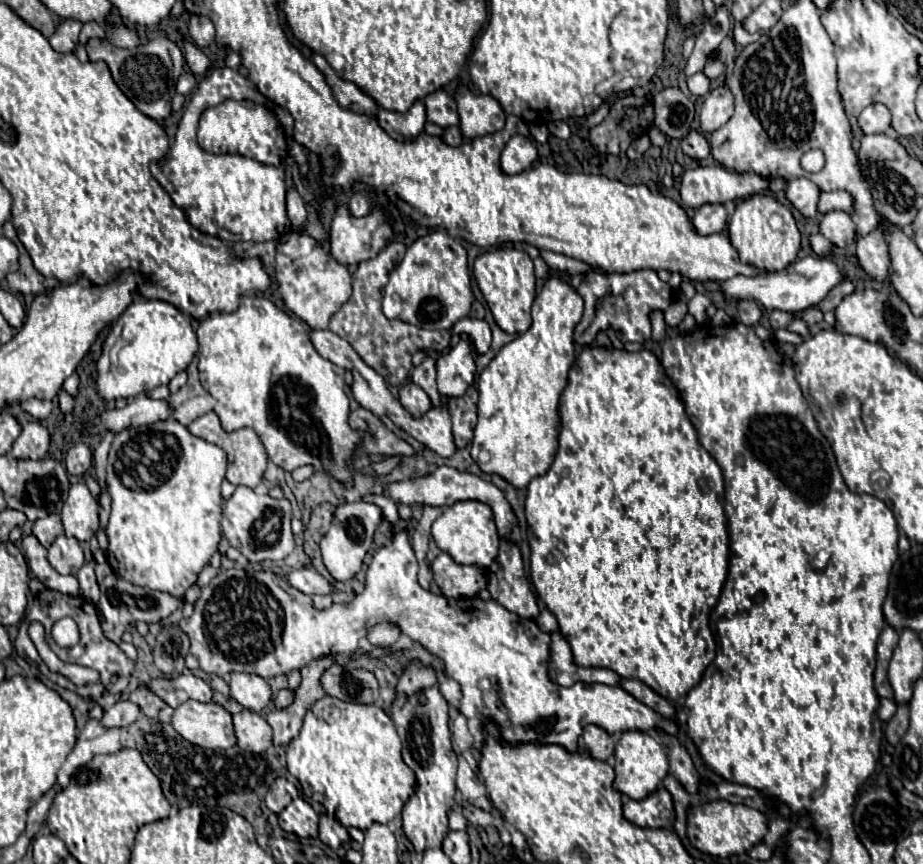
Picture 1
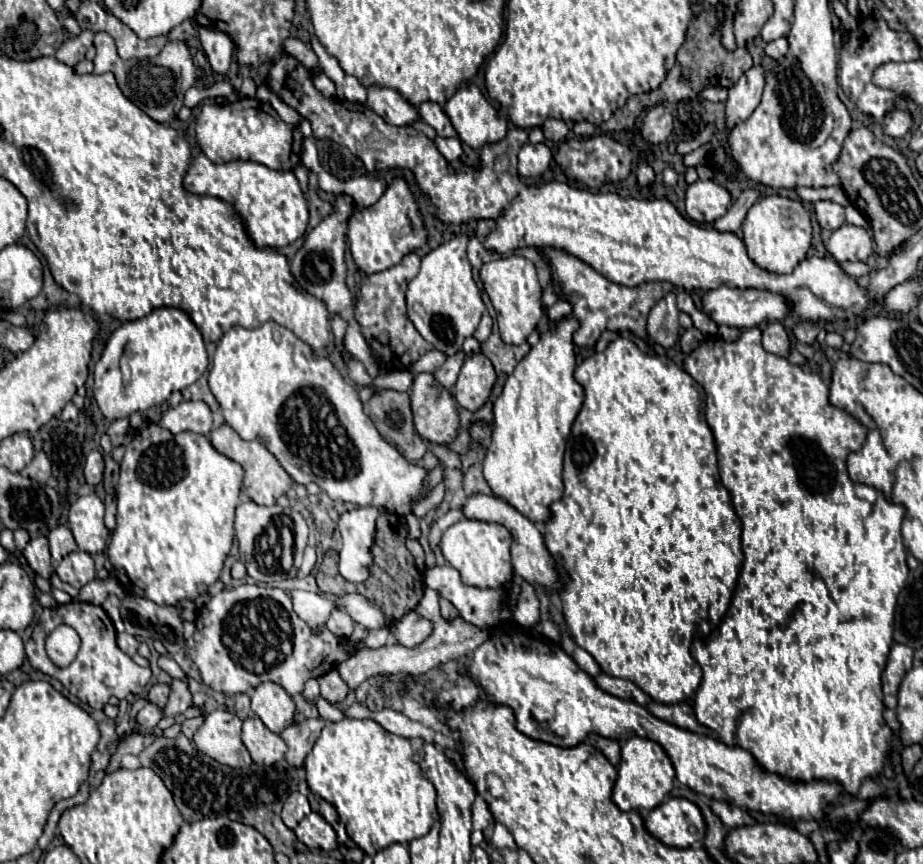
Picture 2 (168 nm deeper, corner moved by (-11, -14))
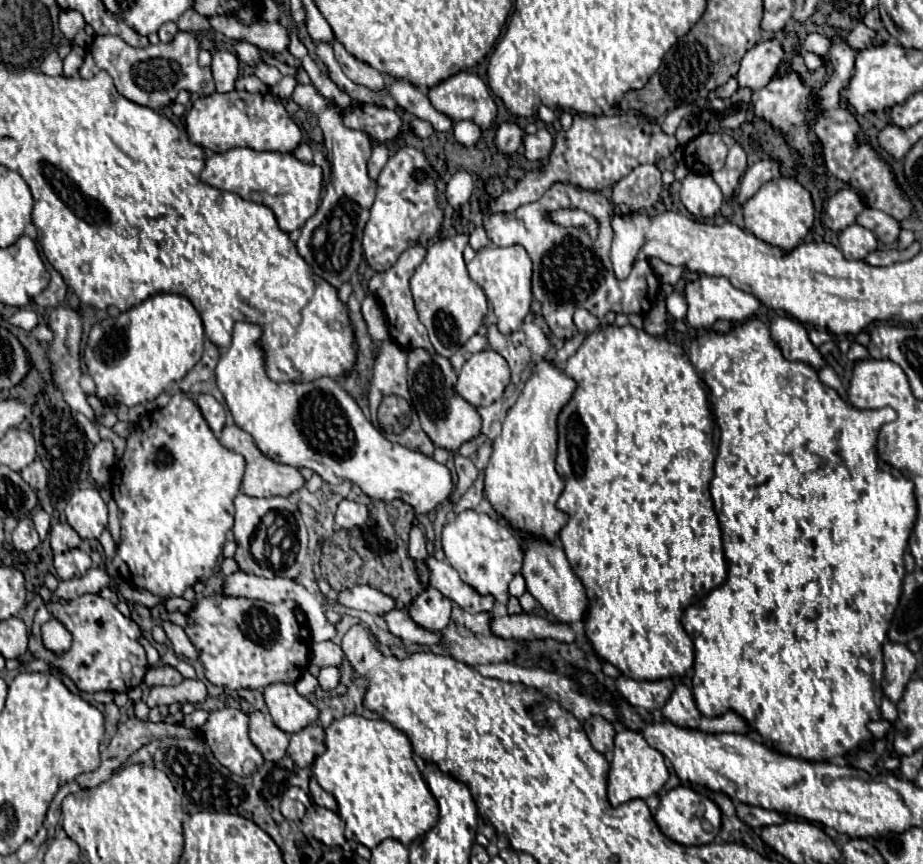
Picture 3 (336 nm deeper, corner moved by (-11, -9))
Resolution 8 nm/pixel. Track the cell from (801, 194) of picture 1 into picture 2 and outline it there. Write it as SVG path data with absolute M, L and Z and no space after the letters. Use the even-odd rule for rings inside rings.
M830 200L814 202L814 214L818 224L826 230L836 230L844 224L844 208L836 202L830 202Z

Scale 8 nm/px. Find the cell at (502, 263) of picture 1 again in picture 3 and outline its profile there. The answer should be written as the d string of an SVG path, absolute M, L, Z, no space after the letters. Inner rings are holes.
M510 245L510 247L482 247L476 251L476 257L466 265L468 275L474 283L478 283L494 313L498 319L498 329L500 333L508 335L512 331L518 331L524 317L530 313L530 303L532 303L532 289L530 289L530 279L532 279L532 261L522 245Z

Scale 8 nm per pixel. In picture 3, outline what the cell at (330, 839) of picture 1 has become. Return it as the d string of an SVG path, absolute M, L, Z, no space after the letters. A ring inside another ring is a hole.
M310 777L310 797L314 799L314 803L318 803L318 805L322 805L322 807L326 807L326 809L332 809L332 811L338 809L336 799L334 799L330 793L326 793L326 791L316 783L314 777Z

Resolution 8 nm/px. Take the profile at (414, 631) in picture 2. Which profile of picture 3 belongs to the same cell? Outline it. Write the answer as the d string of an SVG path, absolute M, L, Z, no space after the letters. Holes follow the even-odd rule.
M428 587L410 605L410 617L430 631L442 631L448 627L452 615L452 601L438 589Z

